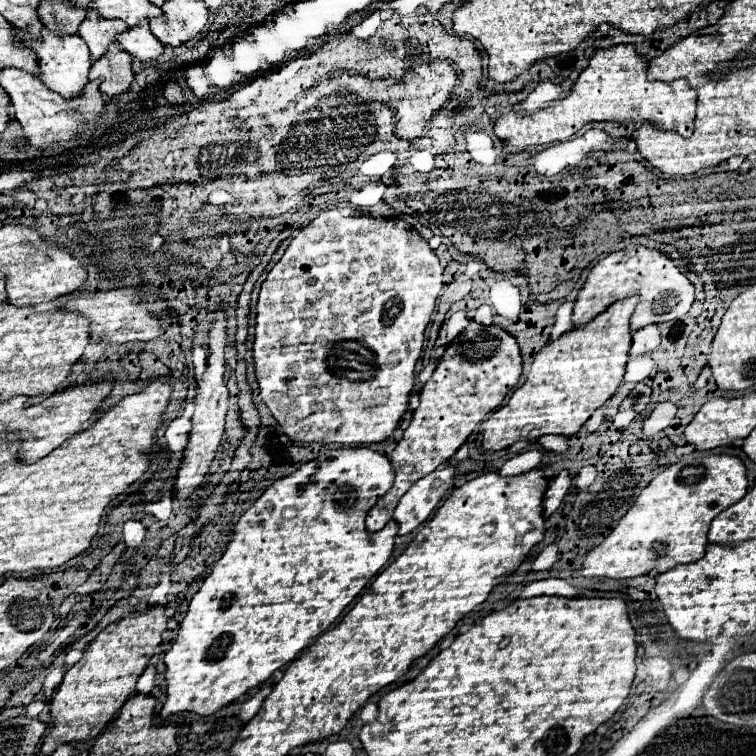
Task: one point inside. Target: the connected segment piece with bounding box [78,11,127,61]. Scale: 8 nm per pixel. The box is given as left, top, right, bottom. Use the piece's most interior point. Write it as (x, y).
(99, 33)

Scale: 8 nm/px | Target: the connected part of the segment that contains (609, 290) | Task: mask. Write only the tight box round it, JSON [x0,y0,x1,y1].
[574,245,694,329]

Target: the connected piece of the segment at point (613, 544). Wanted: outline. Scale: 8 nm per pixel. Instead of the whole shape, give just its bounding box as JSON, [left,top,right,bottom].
[582,455,748,579]

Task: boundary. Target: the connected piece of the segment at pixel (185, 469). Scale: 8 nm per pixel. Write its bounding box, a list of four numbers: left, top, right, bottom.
[176,313,228,499]

